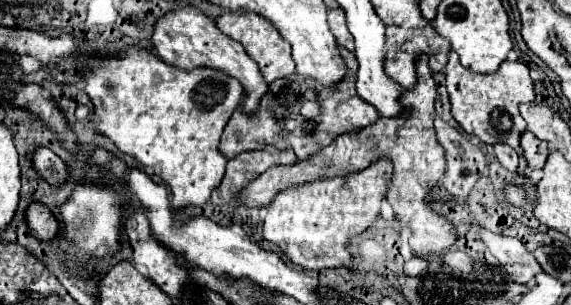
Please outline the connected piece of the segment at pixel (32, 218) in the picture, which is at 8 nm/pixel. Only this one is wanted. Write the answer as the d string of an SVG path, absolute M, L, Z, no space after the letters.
M38 201L30 203L30 207L24 213L24 219L26 219L28 231L30 231L30 235L34 239L50 243L50 241L54 241L58 237L60 223L44 203L38 203Z

